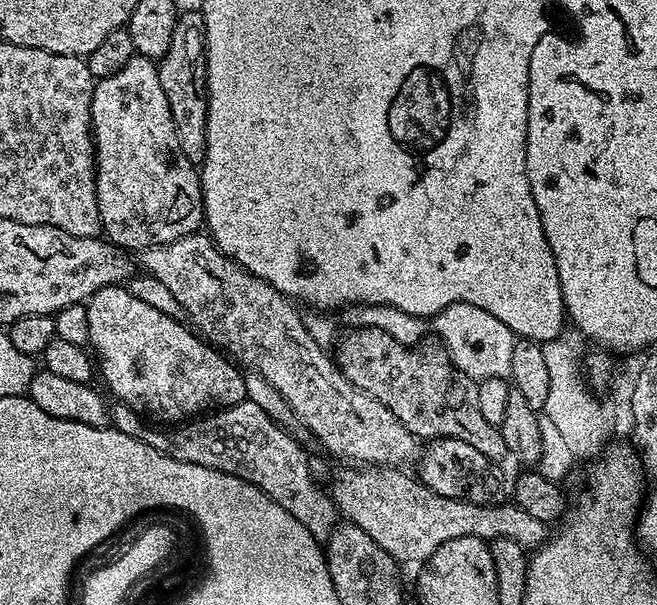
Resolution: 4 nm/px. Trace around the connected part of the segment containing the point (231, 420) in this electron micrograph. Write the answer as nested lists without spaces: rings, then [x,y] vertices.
[[[245,398],[240,404],[219,409],[215,414],[204,414],[191,422],[181,423],[173,432],[155,432],[148,428],[144,432],[145,421],[132,408],[119,402],[110,408],[111,427],[122,434],[130,434],[134,438],[151,444],[162,454],[174,458],[178,462],[186,462],[203,468],[215,468],[231,476],[253,484],[258,491],[264,492],[278,506],[282,506],[317,542],[324,542],[331,537],[338,527],[338,509],[335,500],[312,477],[308,465],[309,453],[300,449],[300,444],[292,436],[284,433],[285,429],[271,420],[253,400]]]

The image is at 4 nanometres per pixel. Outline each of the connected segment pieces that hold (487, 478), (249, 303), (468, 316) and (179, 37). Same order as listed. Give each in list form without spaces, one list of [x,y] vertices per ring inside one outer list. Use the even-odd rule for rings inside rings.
[[[441,436],[427,441],[418,456],[420,473],[418,479],[431,492],[442,494],[455,500],[469,500],[475,504],[494,504],[501,499],[504,484],[500,481],[497,465],[486,454],[478,454],[470,442],[462,442],[458,438]]]
[[[207,234],[183,236],[169,244],[156,244],[143,249],[138,264],[147,275],[158,278],[174,298],[178,298],[191,327],[207,343],[223,350],[237,365],[257,372],[290,406],[293,417],[301,420],[340,460],[349,460],[352,466],[404,466],[407,460],[418,456],[418,440],[382,402],[358,390],[358,386],[342,375],[335,367],[329,353],[320,348],[317,337],[304,325],[296,313],[297,305],[282,295],[262,278],[250,274],[240,264],[235,264]]]
[[[451,304],[431,317],[430,324],[440,335],[439,343],[451,356],[453,366],[462,370],[462,374],[477,382],[486,378],[510,377],[510,361],[518,337],[506,322],[482,310],[482,306]]]
[[[203,11],[177,15],[174,38],[170,38],[170,50],[166,50],[166,54],[158,61],[158,78],[162,82],[162,90],[166,90],[166,102],[170,102],[182,154],[186,154],[192,164],[199,165],[204,159],[208,121],[208,39]]]

